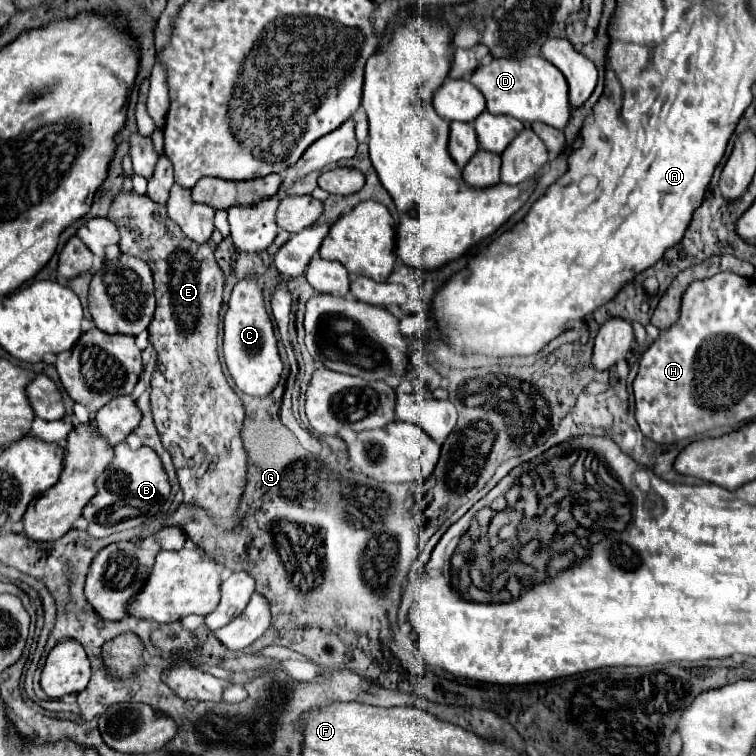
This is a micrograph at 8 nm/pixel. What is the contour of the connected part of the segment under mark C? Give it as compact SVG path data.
M256 275L240 279L232 289L228 311L224 315L224 359L236 387L248 395L266 397L280 381L282 361L278 355L272 321L264 309L262 285Z

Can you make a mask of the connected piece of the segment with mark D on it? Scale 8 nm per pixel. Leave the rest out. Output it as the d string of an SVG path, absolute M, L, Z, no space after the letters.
M522 57L522 59L492 59L480 65L472 73L470 83L486 97L486 109L490 113L512 115L520 121L544 121L556 129L564 129L570 119L568 85L564 75L544 57Z

